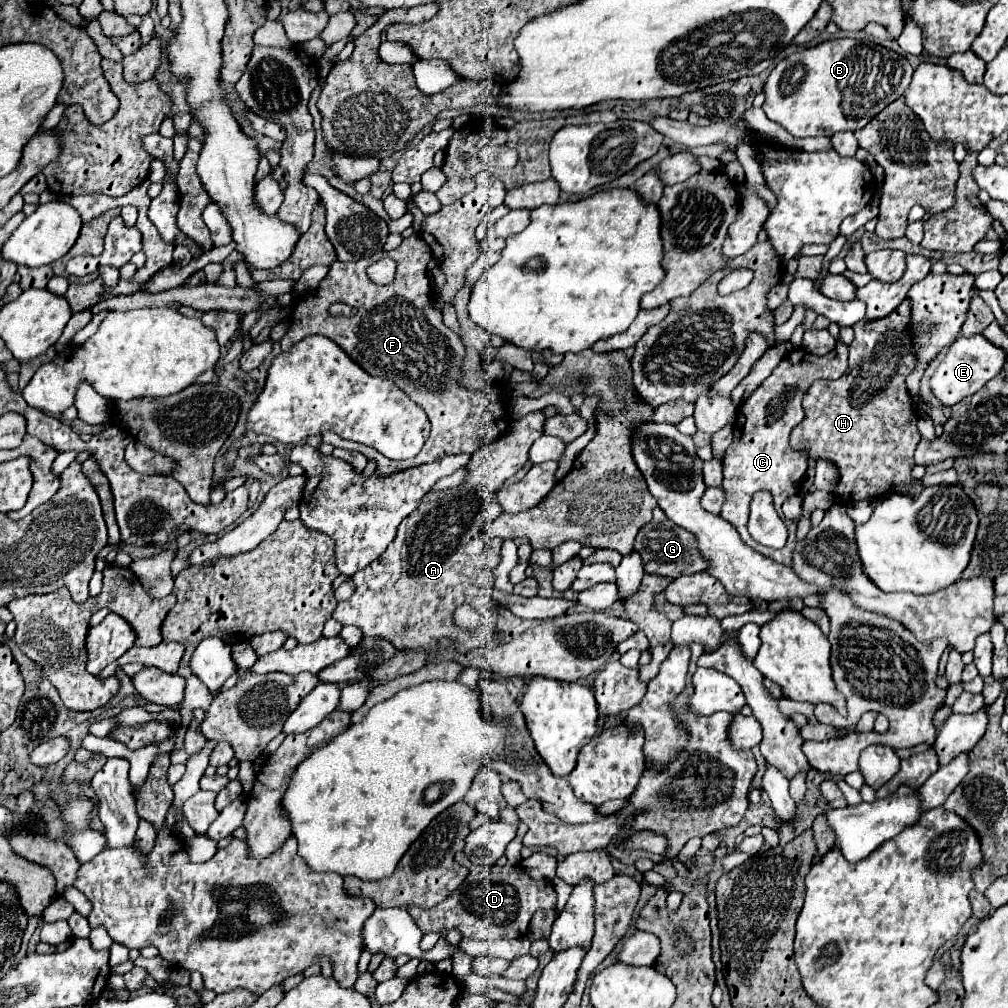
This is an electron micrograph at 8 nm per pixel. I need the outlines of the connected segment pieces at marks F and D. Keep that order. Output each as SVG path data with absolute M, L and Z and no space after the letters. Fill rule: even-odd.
M418 234L402 240L392 252L378 252L370 260L358 260L354 264L334 262L314 292L308 292L292 310L290 328L280 340L282 350L290 350L296 342L308 334L322 334L334 340L356 364L360 364L372 376L390 376L416 404L420 404L432 424L430 438L422 452L410 460L374 460L376 474L390 476L412 466L422 466L444 458L446 454L474 454L484 440L498 440L508 428L508 410L502 402L504 390L496 384L492 392L472 392L458 384L460 364L464 358L464 346L456 332L442 322L442 312L432 308L428 262L432 252ZM380 258L392 258L398 264L396 280L388 286L376 286L368 280L366 268ZM336 302L348 304L356 310L352 318L332 316L328 308Z
M456 852L456 862L470 870L464 886L430 910L414 906L408 910L422 932L446 932L456 928L462 936L474 940L512 940L526 936L530 918L536 910L556 908L556 892L552 882L526 876L522 866L476 866L470 864L464 852Z

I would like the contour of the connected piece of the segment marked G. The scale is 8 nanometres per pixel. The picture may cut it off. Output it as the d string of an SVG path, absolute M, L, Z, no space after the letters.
M668 518L664 522L648 522L648 524L644 524L640 528L636 540L634 540L634 550L642 556L644 572L666 576L666 578L672 578L672 580L678 578L678 576L684 576L684 574L702 572L708 566L708 562L702 560L702 556L698 556L698 552L696 552L694 536L690 532L686 532L684 528L678 528Z

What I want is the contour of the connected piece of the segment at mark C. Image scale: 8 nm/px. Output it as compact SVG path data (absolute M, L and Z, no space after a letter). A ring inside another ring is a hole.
M836 342L836 348L822 358L808 354L802 348L794 350L786 358L782 358L782 362L774 368L774 372L740 406L740 416L734 424L734 440L728 446L728 450L724 454L724 462L722 462L722 466L724 466L722 488L726 492L726 500L724 500L720 516L724 514L724 518L738 530L740 538L748 546L752 546L760 554L766 554L768 558L772 558L778 564L786 564L786 566L792 564L792 550L796 544L796 522L784 518L780 508L788 496L798 492L798 488L802 484L800 480L804 478L804 474L808 470L808 456L790 446L790 432L804 420L802 396L806 394L812 380L818 380L818 378L838 380L840 376L846 374L846 370L848 370L848 346L844 346L840 342ZM756 490L772 492L774 508L788 528L788 542L782 550L774 550L774 548L754 542L746 530L750 500Z

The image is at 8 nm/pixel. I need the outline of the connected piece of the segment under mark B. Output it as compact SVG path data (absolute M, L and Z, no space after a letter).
M842 38L842 40L826 40L814 48L798 50L788 58L780 60L764 84L764 112L770 120L782 124L792 136L806 138L806 136L834 136L836 132L844 130L858 130L864 128L876 114L880 114L888 104L904 94L912 80L914 68L910 62L888 50L884 46L866 46L860 40Z

